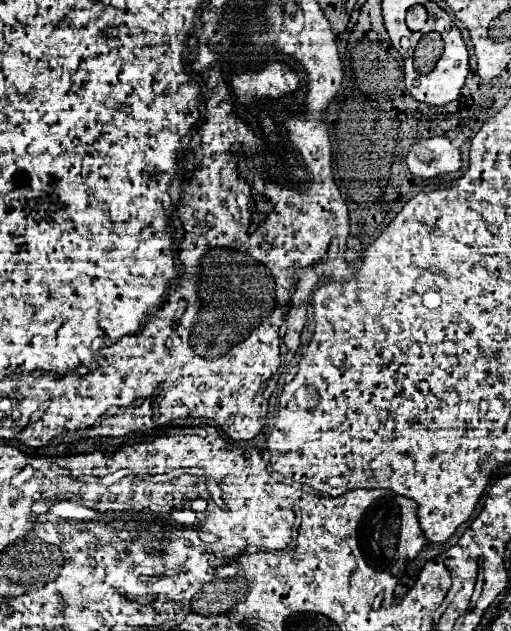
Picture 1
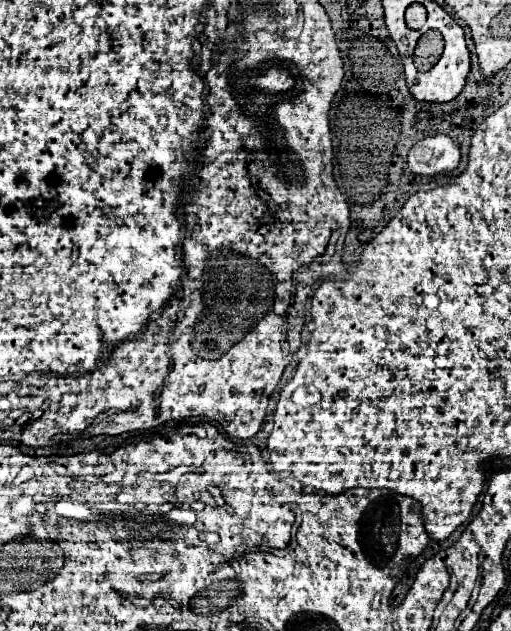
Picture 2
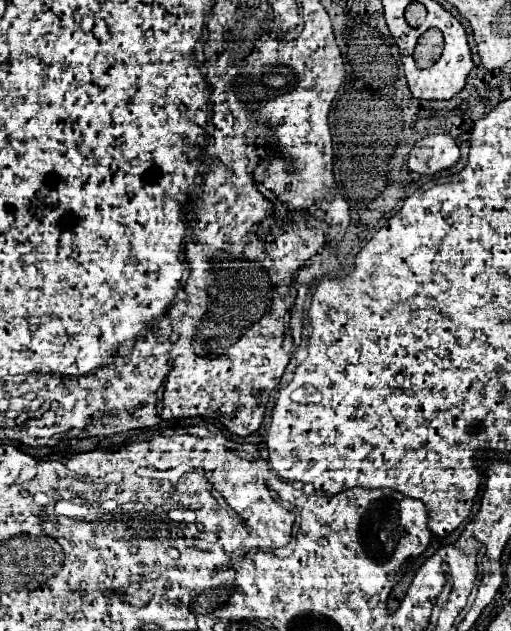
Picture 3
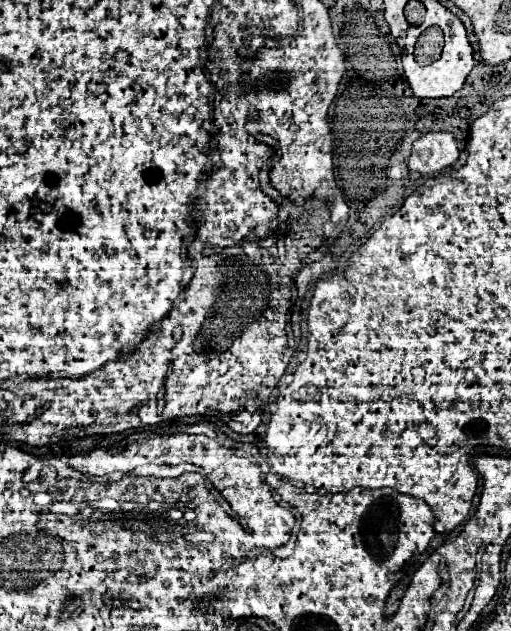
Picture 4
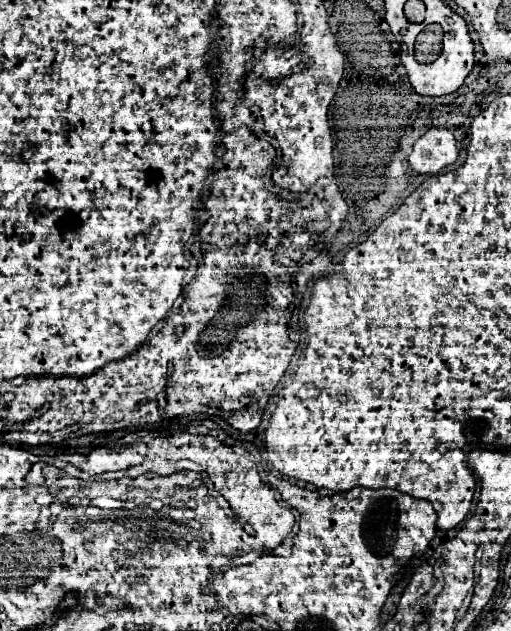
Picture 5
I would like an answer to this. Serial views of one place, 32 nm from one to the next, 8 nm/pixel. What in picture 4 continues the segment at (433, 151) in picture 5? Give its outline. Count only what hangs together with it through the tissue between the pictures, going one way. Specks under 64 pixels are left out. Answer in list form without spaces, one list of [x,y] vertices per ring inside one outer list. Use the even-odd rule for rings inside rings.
[[[428,132],[414,142],[408,166],[420,174],[436,174],[458,160],[458,146],[450,132]]]

